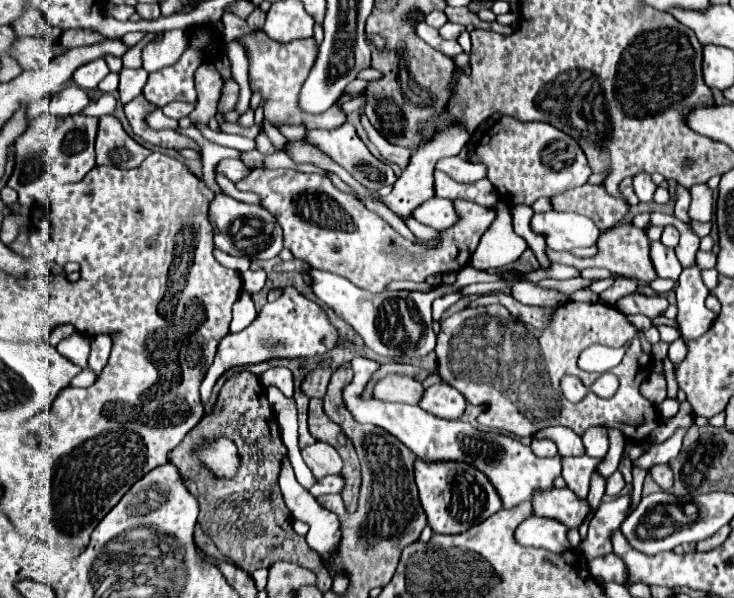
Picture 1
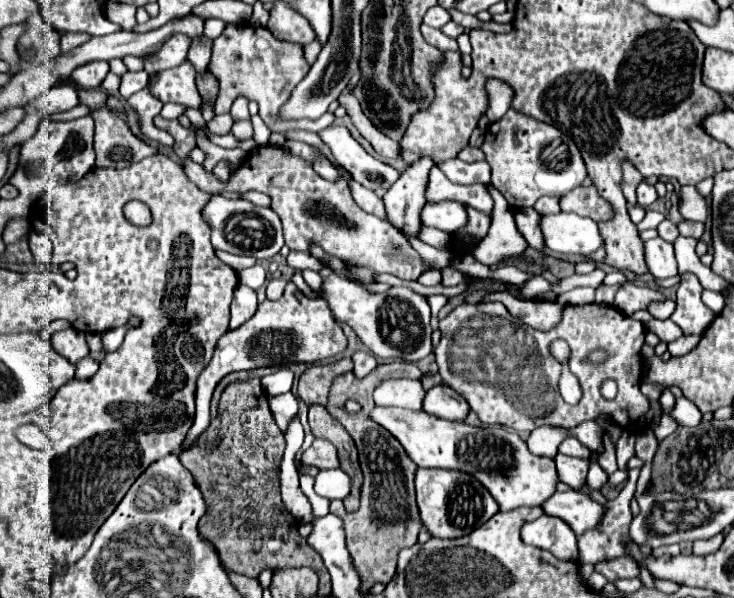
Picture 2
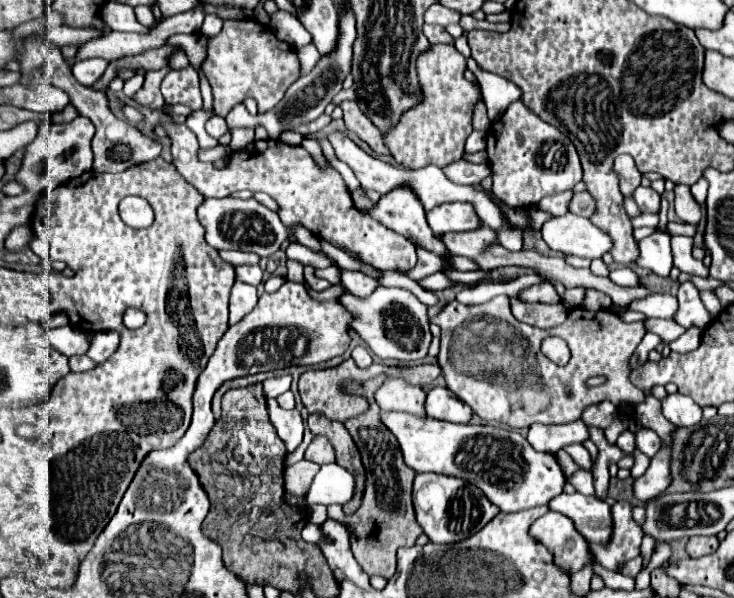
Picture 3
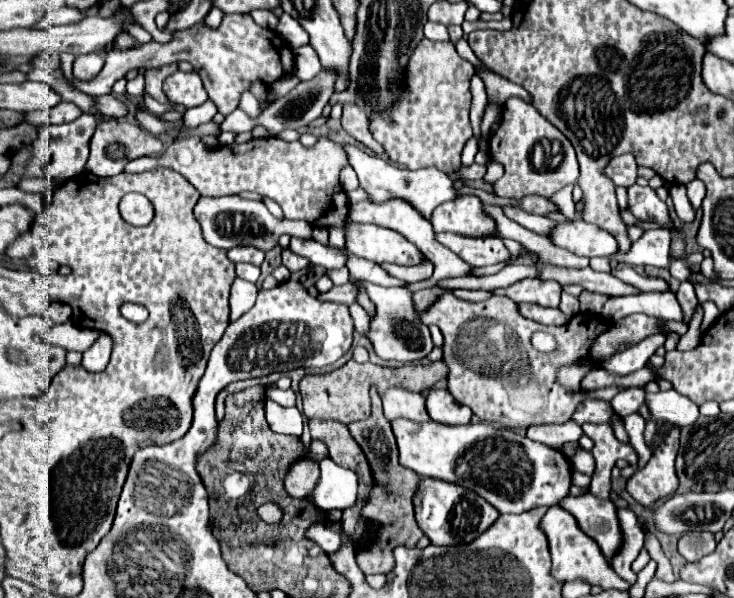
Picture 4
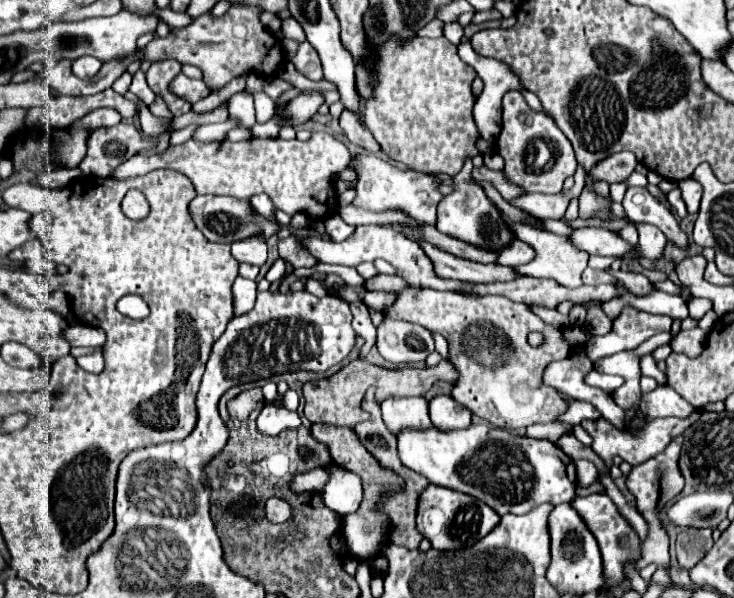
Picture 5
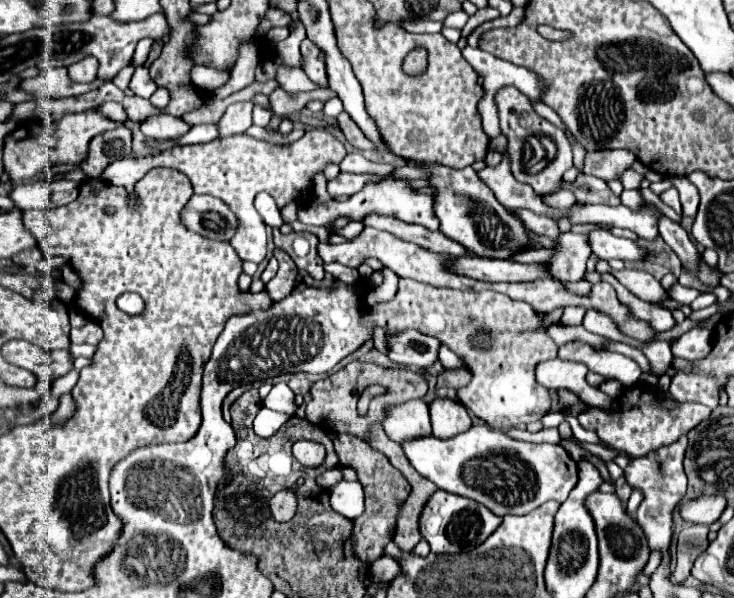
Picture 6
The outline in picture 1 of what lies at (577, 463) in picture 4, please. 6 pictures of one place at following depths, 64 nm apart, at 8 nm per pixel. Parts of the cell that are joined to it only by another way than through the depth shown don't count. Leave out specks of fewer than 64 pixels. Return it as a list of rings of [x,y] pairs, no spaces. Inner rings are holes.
[[[552,426],[552,428],[544,428],[540,430],[536,436],[532,438],[546,438],[552,440],[558,446],[558,452],[562,456],[580,456],[584,454],[584,446],[582,446],[582,438],[572,432],[570,428],[562,428],[562,426]]]

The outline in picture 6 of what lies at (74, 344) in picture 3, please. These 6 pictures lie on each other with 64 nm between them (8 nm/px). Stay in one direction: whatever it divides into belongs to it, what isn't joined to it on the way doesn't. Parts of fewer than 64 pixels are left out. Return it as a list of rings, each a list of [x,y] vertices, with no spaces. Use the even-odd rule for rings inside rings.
[[[86,322],[82,328],[72,328],[70,330],[70,342],[72,344],[98,344],[102,340],[104,332],[100,324],[96,322]]]

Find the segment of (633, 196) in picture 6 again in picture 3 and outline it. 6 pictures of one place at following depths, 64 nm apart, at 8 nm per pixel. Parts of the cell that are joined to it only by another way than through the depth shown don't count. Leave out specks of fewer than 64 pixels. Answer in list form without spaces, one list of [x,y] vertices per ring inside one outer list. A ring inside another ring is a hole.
[[[638,186],[634,192],[634,200],[642,212],[660,212],[660,194],[650,186]]]

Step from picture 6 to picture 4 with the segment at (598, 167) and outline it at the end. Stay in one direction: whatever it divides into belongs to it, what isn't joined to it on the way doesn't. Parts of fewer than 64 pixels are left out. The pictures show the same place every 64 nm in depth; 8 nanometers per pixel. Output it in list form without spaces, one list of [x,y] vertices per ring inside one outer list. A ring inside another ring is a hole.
[[[622,154],[610,160],[610,164],[606,166],[606,174],[612,178],[612,182],[616,186],[622,188],[630,188],[632,184],[636,184],[638,178],[638,166],[632,154]]]

